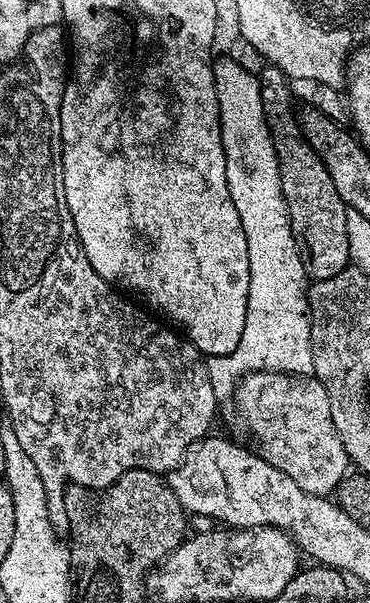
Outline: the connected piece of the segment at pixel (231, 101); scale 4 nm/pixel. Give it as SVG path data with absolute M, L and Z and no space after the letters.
M229 54L216 59L211 65L213 82L219 107L219 125L225 150L225 178L229 182L229 198L237 206L237 218L241 218L241 230L245 230L245 242L249 242L249 306L245 314L245 330L241 330L241 342L237 350L228 356L213 356L207 360L209 378L213 382L216 401L230 401L235 395L235 385L249 372L285 372L293 376L311 376L313 350L311 349L311 315L307 312L309 273L304 253L291 228L291 219L281 190L281 174L277 154L273 150L273 138L261 110L261 90L258 75L237 66Z

